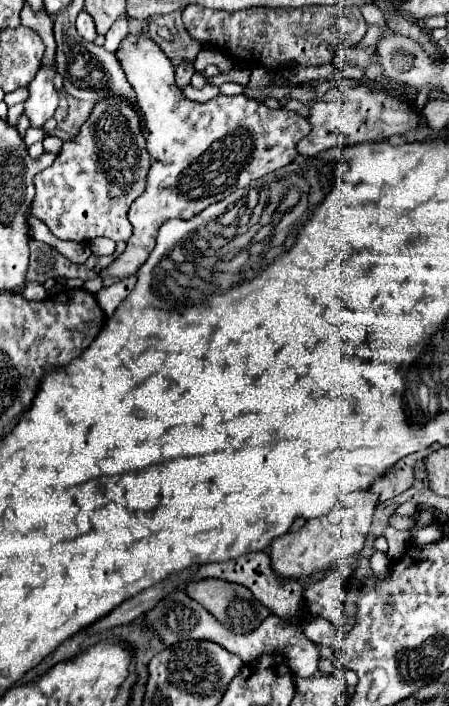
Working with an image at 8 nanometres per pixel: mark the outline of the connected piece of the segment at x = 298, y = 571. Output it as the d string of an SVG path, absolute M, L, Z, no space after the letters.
M369 490L351 492L347 496L341 496L329 514L307 520L301 530L287 532L285 536L273 540L273 544L269 546L273 572L285 580L307 580L319 572L329 570L337 560L355 556L363 548L375 504L377 494L371 494Z

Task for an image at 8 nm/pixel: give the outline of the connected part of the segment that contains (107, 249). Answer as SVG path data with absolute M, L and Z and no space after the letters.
M95 238L91 240L91 252L97 256L111 256L115 252L115 242L109 238Z

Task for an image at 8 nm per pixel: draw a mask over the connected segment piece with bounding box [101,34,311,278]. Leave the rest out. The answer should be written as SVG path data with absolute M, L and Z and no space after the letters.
M145 34L127 36L117 50L117 58L125 70L129 84L137 92L139 106L147 120L145 138L147 138L147 150L151 154L151 168L149 168L145 192L129 208L129 220L133 224L133 236L129 238L129 246L117 260L113 260L107 268L101 270L103 278L135 276L141 268L141 262L145 262L149 252L153 250L157 230L165 220L169 220L169 218L189 220L189 218L201 214L207 206L227 198L235 190L247 188L249 182L259 180L265 174L269 174L281 166L287 166L297 156L297 152L295 152L297 142L301 138L305 138L311 130L307 118L301 118L299 114L289 112L285 108L271 110L263 102L249 100L243 94L237 94L237 96L219 94L213 100L203 102L203 104L191 102L189 98L185 98L181 88L177 88L175 68L173 68L171 60Z

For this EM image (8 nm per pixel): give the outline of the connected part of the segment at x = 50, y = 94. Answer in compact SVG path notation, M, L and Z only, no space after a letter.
M41 68L33 82L29 84L29 96L23 102L25 104L25 116L31 122L31 128L43 128L43 124L53 118L59 94L53 86L53 74L55 68Z

